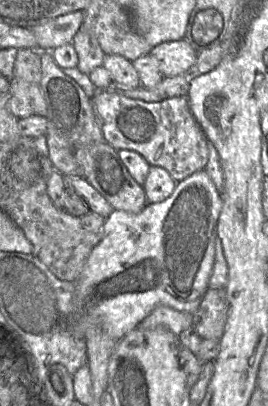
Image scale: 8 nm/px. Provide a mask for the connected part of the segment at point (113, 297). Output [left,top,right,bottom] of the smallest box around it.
[71,169,222,341]

